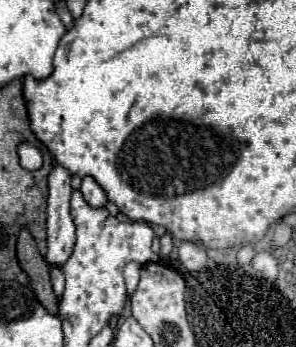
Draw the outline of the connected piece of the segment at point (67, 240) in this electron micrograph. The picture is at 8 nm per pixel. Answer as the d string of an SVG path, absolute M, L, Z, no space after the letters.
M56 164L48 176L48 264L64 264L74 250L74 222L70 216L70 172Z

